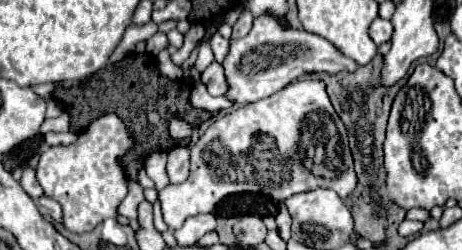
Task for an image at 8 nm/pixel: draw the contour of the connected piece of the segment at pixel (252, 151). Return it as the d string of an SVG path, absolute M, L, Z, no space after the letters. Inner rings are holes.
M296 80L276 94L246 104L208 126L190 150L188 180L158 192L164 222L172 230L180 228L186 218L208 214L222 198L240 192L262 192L274 200L286 200L292 194L312 188L332 188L340 198L346 198L356 188L352 154L346 148L347 130L330 104L324 82ZM296 140L300 140L300 164L292 160Z

